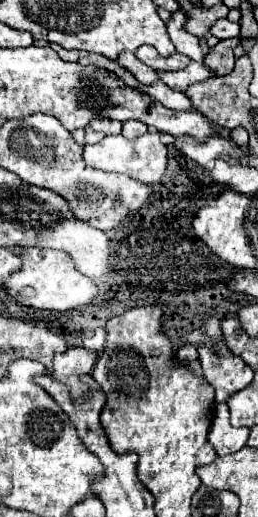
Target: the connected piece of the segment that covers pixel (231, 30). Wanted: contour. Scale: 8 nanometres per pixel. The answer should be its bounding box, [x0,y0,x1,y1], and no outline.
[209,19,239,39]

